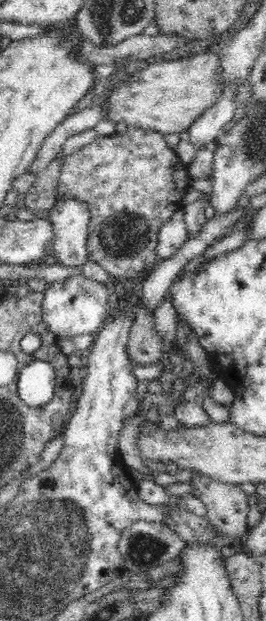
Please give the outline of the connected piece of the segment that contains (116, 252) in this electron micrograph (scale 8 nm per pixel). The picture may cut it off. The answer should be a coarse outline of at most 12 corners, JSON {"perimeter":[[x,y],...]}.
{"perimeter":[[163,133],[98,134],[63,160],[58,201],[91,214],[89,260],[140,279],[182,208]]}

